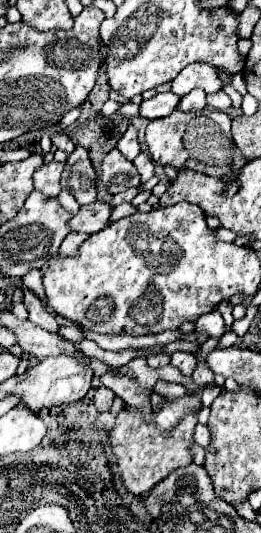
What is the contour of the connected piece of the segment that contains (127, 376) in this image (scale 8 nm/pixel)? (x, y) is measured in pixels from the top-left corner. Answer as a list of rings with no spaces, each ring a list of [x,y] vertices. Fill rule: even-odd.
[[[96,358],[90,360],[90,366],[92,366],[94,374],[100,376],[102,384],[108,386],[108,388],[112,388],[112,390],[114,390],[114,392],[124,400],[126,406],[132,406],[132,408],[140,410],[140,412],[144,414],[144,420],[146,420],[146,422],[150,422],[150,418],[152,418],[152,404],[150,404],[150,396],[154,394],[154,384],[156,384],[157,380],[163,379],[167,382],[181,384],[191,392],[215,386],[213,383],[207,387],[201,387],[193,381],[192,377],[183,376],[182,372],[180,372],[178,368],[174,368],[174,366],[170,366],[170,364],[160,368],[150,368],[150,366],[146,364],[146,358],[136,358],[136,360],[132,360],[130,364],[126,364],[126,366],[122,366],[122,368],[116,368],[116,370],[112,370],[112,372],[106,370],[106,366],[104,366],[100,360],[96,360]]]

